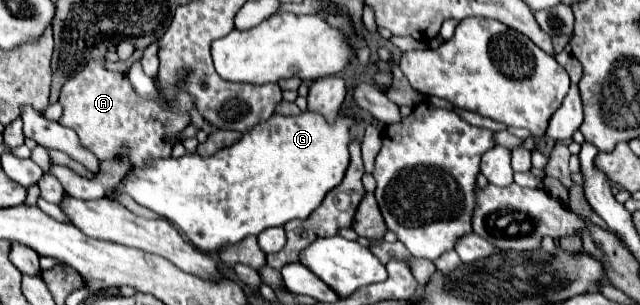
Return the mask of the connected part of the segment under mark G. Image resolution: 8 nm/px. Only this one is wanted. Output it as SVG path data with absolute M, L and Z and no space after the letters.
M301 112L299 116L277 116L277 114L275 114L275 116L271 116L267 122L255 126L253 130L249 130L249 132L245 134L245 138L241 138L235 146L223 148L223 150L219 150L217 154L207 156L207 158L205 158L205 156L199 156L199 154L185 154L185 156L181 156L181 158L163 158L163 160L149 162L147 168L135 170L135 172L127 178L127 182L121 182L121 184L117 186L117 190L119 190L119 192L127 192L137 204L141 204L141 206L153 210L153 212L159 214L161 218L165 218L165 220L169 220L171 224L175 224L175 226L187 236L187 240L189 240L193 246L197 246L201 252L211 254L211 252L221 250L221 248L227 246L227 244L237 244L237 242L241 242L245 236L251 236L251 234L257 236L257 234L261 234L263 230L273 228L273 226L283 226L285 222L289 222L289 220L293 220L293 218L307 218L307 216L323 202L325 194L327 194L329 190L333 190L333 188L343 180L343 176L345 176L345 170L347 170L347 164L349 164L349 150L347 150L347 144L349 144L349 138L351 138L351 136L349 136L351 124L353 124L353 122L351 122L349 118L345 118L345 116L339 116L333 124L327 124L323 116L317 116L317 114L311 114L311 112Z

